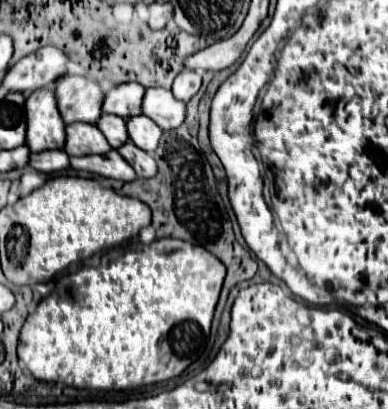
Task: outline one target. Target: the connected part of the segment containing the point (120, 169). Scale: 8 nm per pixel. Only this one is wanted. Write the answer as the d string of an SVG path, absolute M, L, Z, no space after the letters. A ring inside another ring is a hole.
M110 149L104 155L84 155L84 157L70 157L70 167L76 171L90 171L102 177L118 179L118 181L134 181L134 169L114 151Z

